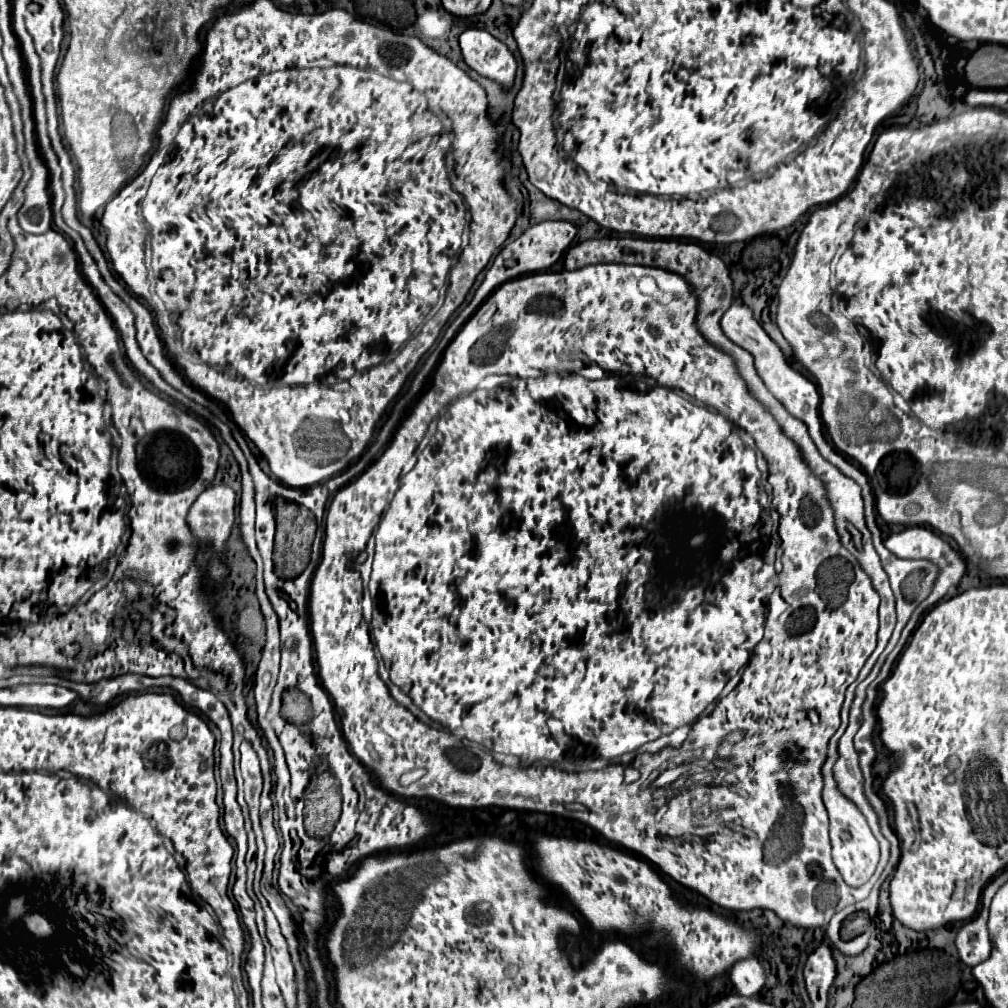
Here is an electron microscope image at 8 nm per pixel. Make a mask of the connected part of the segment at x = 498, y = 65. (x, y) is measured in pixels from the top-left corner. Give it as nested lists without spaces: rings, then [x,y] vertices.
[[[468,28],[460,34],[459,46],[465,63],[480,76],[494,80],[502,90],[514,86],[518,64],[506,44],[482,28]]]

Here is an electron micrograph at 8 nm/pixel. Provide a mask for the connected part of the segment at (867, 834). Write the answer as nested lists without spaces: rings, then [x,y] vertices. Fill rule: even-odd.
[[[854,686],[848,688],[848,694],[846,694],[846,700],[844,700],[844,706],[842,706],[842,724],[838,728],[838,732],[830,738],[830,744],[828,744],[828,758],[826,758],[826,764],[824,764],[824,792],[822,792],[822,798],[824,798],[824,806],[828,810],[828,816],[830,816],[830,842],[832,842],[832,860],[836,864],[836,868],[840,870],[844,882],[848,882],[850,886],[862,886],[876,870],[878,866],[878,858],[880,858],[880,846],[878,846],[878,840],[874,838],[864,814],[860,812],[860,808],[848,800],[840,788],[836,786],[836,780],[834,780],[834,764],[838,760],[838,740],[840,736],[844,734],[846,726],[848,726],[848,712],[850,712],[850,704],[854,700]]]

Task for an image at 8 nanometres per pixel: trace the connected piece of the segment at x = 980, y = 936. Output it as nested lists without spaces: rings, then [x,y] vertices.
[[[988,884],[982,892],[982,902],[980,902],[980,914],[976,918],[972,918],[968,924],[960,926],[958,934],[956,934],[956,948],[960,954],[960,960],[968,966],[976,966],[980,962],[984,962],[990,956],[990,938],[988,938],[988,930],[986,930],[986,920],[988,920],[988,906],[990,900],[994,896],[994,892],[990,890],[992,884]]]

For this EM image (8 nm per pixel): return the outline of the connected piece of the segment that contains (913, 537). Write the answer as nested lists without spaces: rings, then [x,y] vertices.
[[[908,526],[908,528],[904,528],[904,530],[896,532],[896,534],[890,534],[890,536],[884,540],[884,546],[886,546],[892,554],[896,554],[898,558],[924,558],[924,560],[932,560],[932,562],[936,562],[936,564],[940,566],[940,576],[938,576],[938,580],[936,580],[936,584],[938,584],[940,588],[936,586],[936,590],[932,590],[932,594],[914,610],[912,618],[920,618],[928,608],[932,608],[938,600],[942,600],[942,598],[948,594],[948,590],[950,590],[952,586],[960,584],[962,576],[966,574],[966,562],[964,562],[964,558],[962,558],[944,538],[940,538],[938,534],[934,534],[932,528]]]

